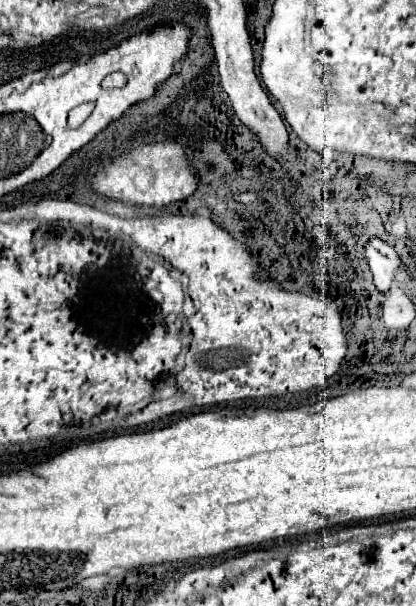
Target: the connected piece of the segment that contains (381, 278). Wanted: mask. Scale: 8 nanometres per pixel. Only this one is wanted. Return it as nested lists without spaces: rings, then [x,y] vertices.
[[[370,238],[364,246],[364,256],[368,260],[368,268],[374,276],[374,286],[380,292],[386,292],[390,288],[390,282],[394,280],[394,272],[400,268],[400,258],[394,252],[392,246],[388,246],[380,238]]]

